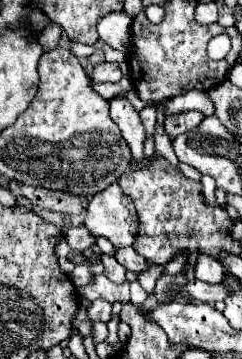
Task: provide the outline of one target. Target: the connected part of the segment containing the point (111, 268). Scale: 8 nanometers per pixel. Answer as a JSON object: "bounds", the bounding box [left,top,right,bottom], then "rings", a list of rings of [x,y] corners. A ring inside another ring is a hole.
{"bounds":[101,254,125,284],"rings":[[[103,254],[101,262],[103,262],[103,266],[105,266],[105,272],[103,272],[103,274],[105,274],[111,282],[115,282],[115,284],[123,284],[123,282],[125,282],[125,268],[121,268],[121,264],[119,264],[113,256],[105,256],[105,254]]]}

